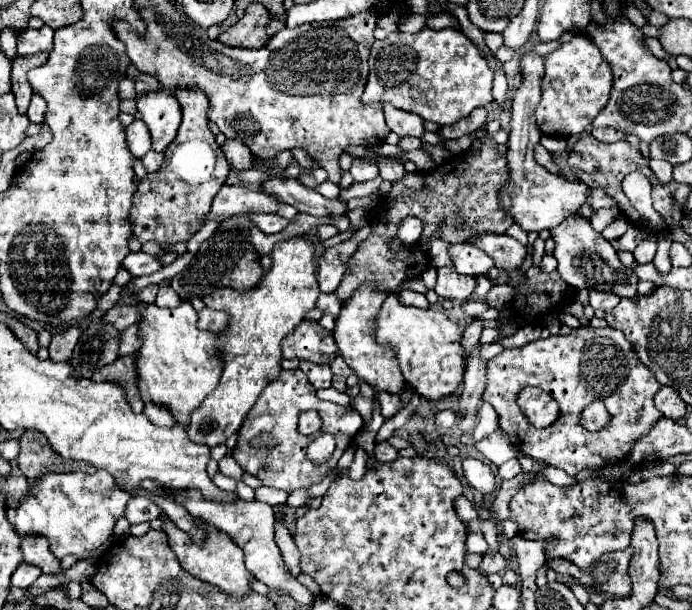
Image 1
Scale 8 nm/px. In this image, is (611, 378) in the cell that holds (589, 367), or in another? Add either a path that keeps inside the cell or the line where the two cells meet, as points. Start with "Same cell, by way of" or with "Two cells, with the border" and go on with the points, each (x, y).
Same cell, by way of (603, 370)

